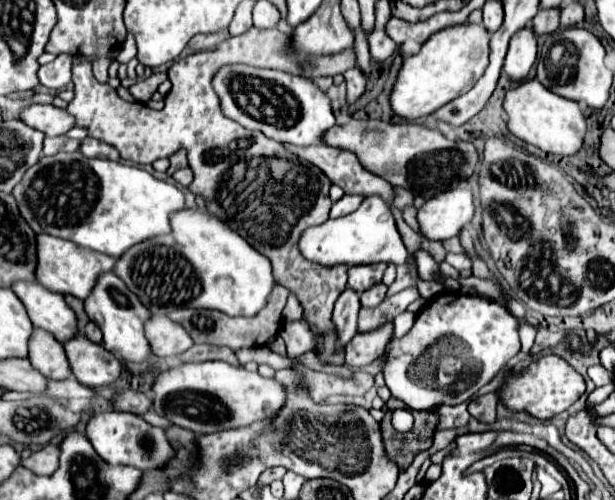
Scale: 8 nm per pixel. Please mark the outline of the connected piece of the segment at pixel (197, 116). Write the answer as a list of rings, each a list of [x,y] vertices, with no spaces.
[[[251,27],[239,37],[229,37],[213,51],[193,53],[175,61],[167,71],[173,89],[165,97],[165,107],[155,111],[145,103],[127,103],[117,97],[115,89],[107,83],[99,83],[93,75],[91,63],[79,63],[73,67],[75,97],[69,101],[67,111],[75,117],[75,125],[89,131],[89,137],[113,145],[121,159],[135,163],[153,163],[155,159],[169,158],[179,149],[187,149],[189,167],[193,169],[193,183],[189,191],[201,195],[207,201],[207,213],[227,223],[233,231],[263,253],[273,265],[273,277],[277,283],[293,291],[309,319],[311,327],[323,335],[315,349],[325,363],[343,363],[343,351],[335,351],[335,329],[331,323],[331,311],[337,297],[347,287],[347,265],[321,267],[309,263],[297,243],[307,227],[321,225],[329,219],[331,181],[321,169],[305,159],[297,159],[283,143],[269,139],[259,131],[249,131],[221,111],[221,101],[213,91],[213,75],[225,65],[251,65],[281,69],[291,75],[303,75],[307,79],[339,75],[355,65],[353,49],[345,49],[337,55],[317,57],[303,67],[285,59],[281,49],[289,43],[289,37],[277,29]]]

